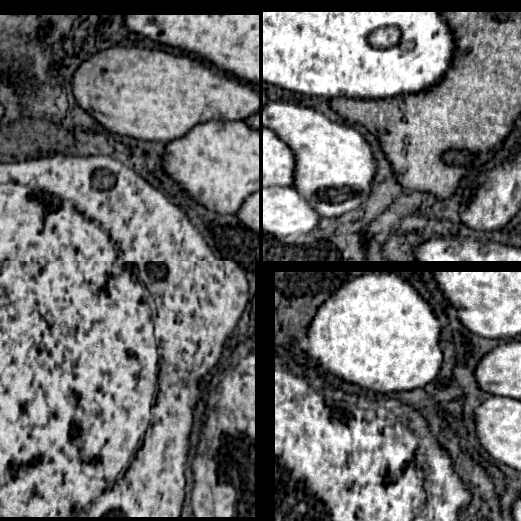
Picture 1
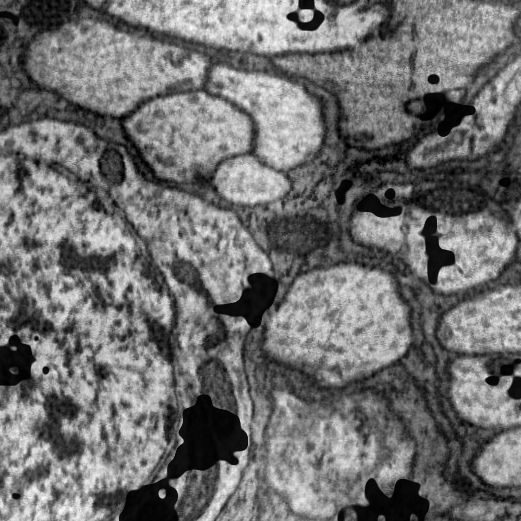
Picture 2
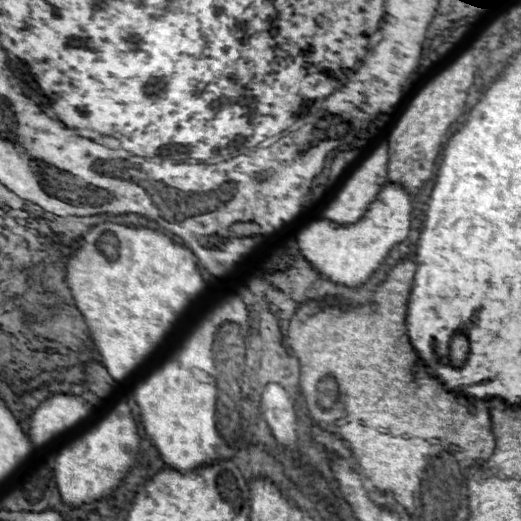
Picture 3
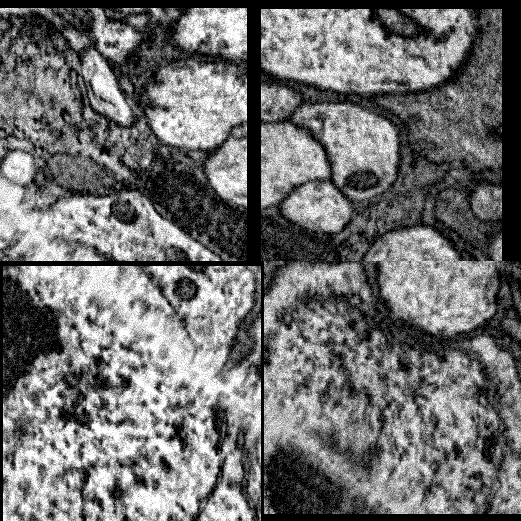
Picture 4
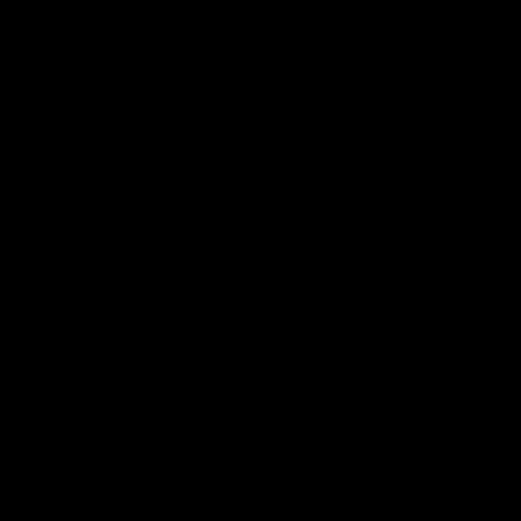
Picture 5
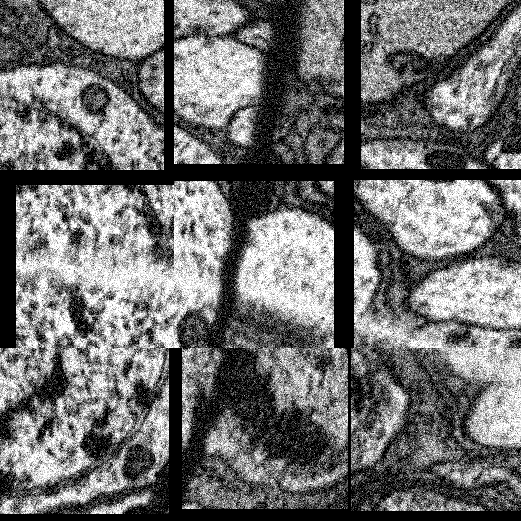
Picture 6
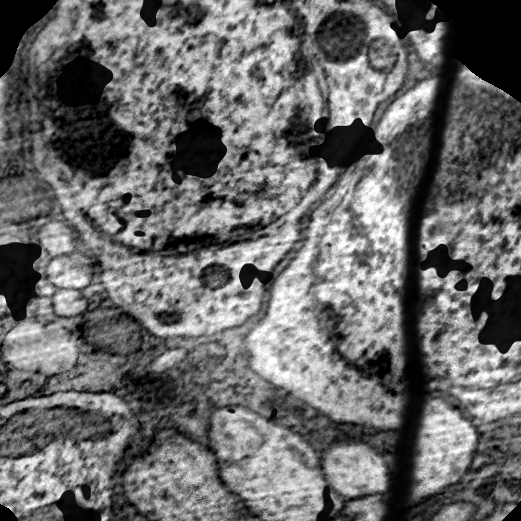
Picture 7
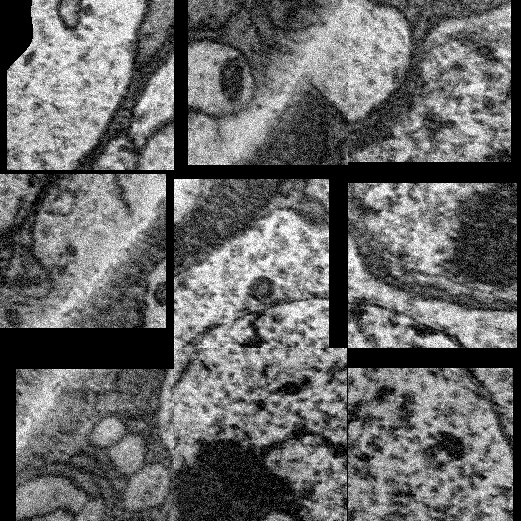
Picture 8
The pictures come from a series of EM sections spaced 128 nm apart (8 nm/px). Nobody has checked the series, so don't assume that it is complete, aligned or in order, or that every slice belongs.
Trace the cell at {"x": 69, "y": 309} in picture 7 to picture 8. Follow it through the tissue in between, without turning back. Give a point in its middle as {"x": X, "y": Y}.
{"x": 109, "y": 430}

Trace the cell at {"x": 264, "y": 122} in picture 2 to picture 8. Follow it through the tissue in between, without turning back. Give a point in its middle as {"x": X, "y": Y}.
{"x": 206, "y": 74}

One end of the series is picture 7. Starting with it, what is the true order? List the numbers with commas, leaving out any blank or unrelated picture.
7, 4, 8, 1, 6, 2, 3

